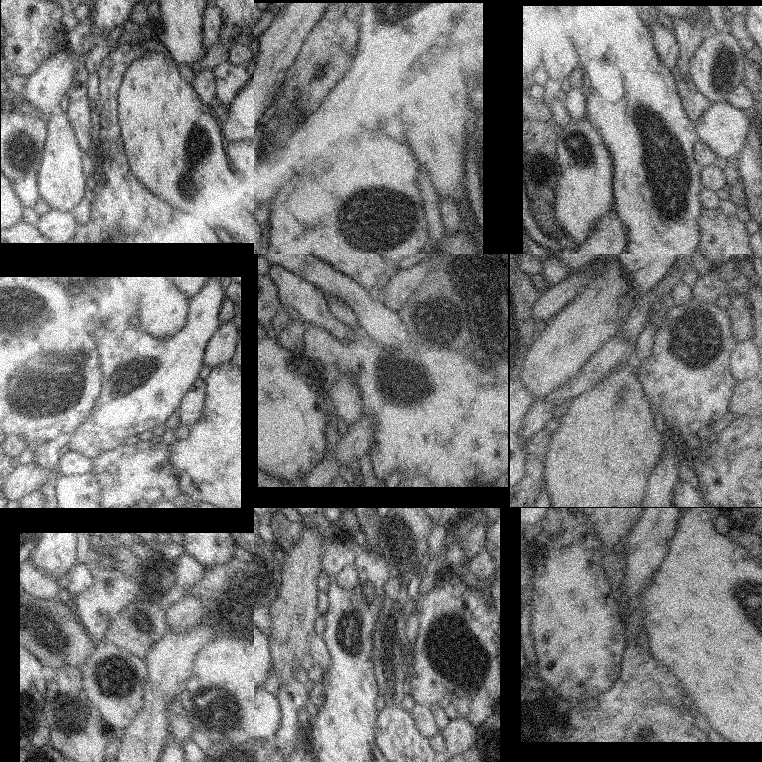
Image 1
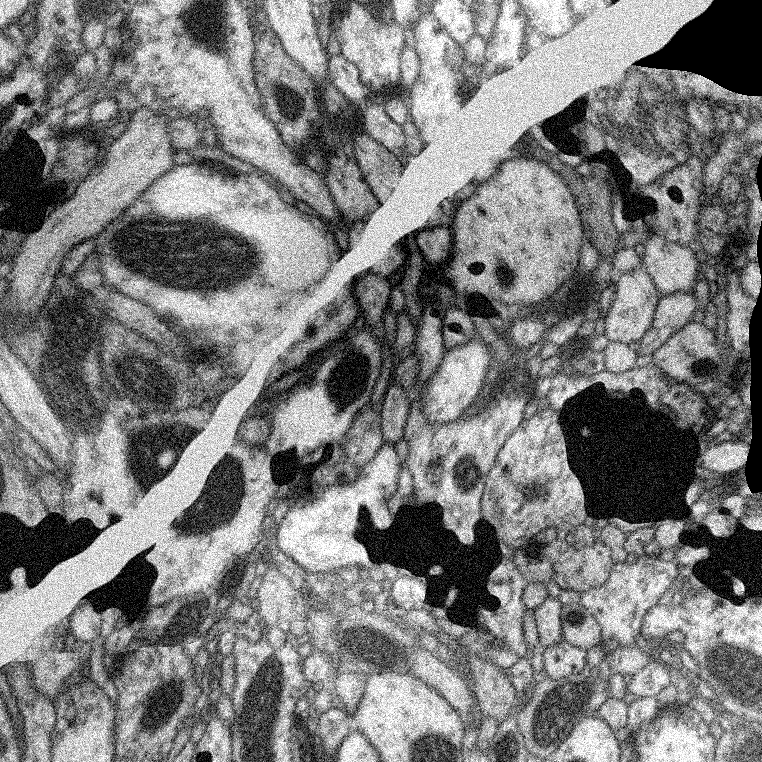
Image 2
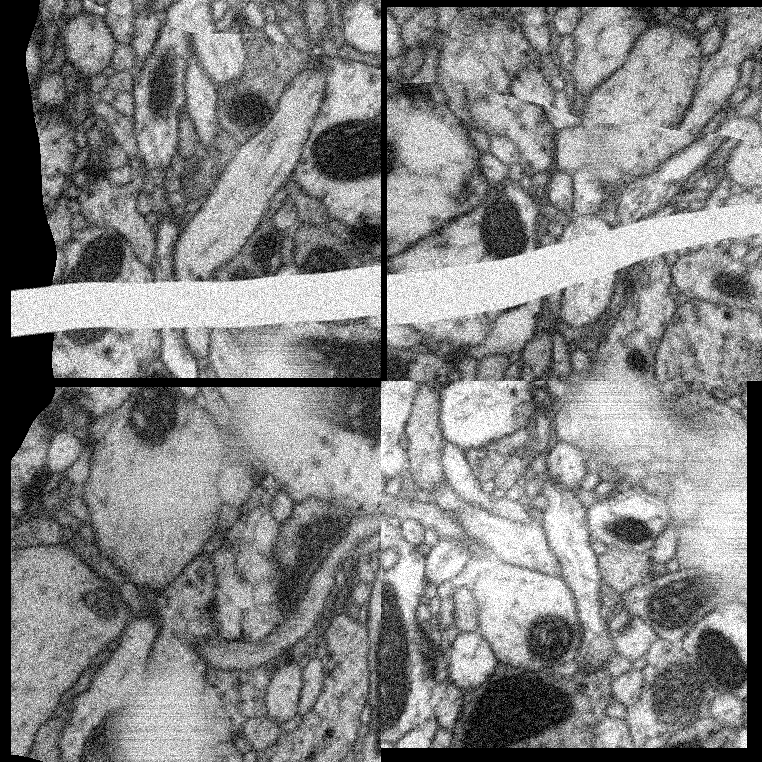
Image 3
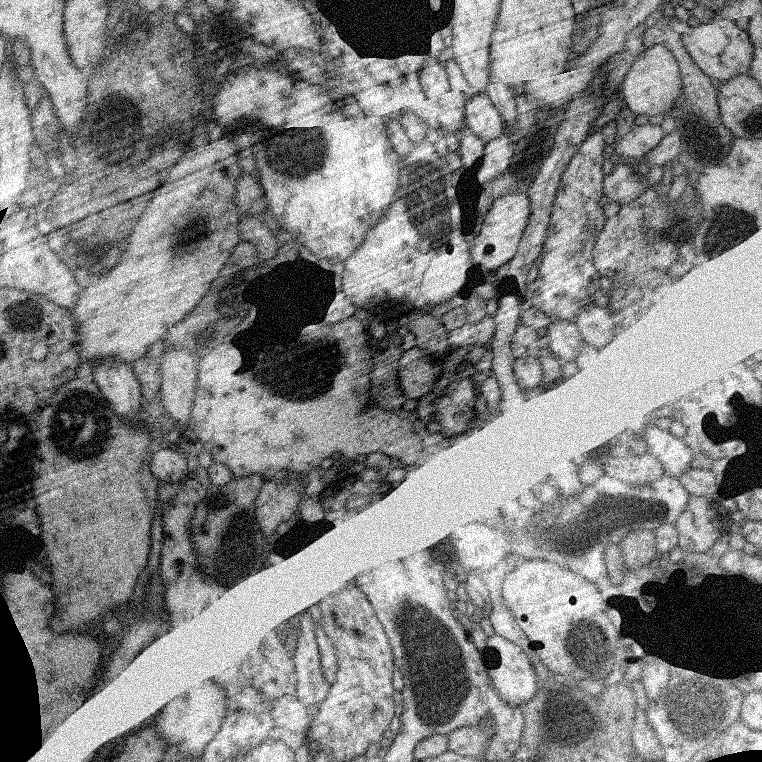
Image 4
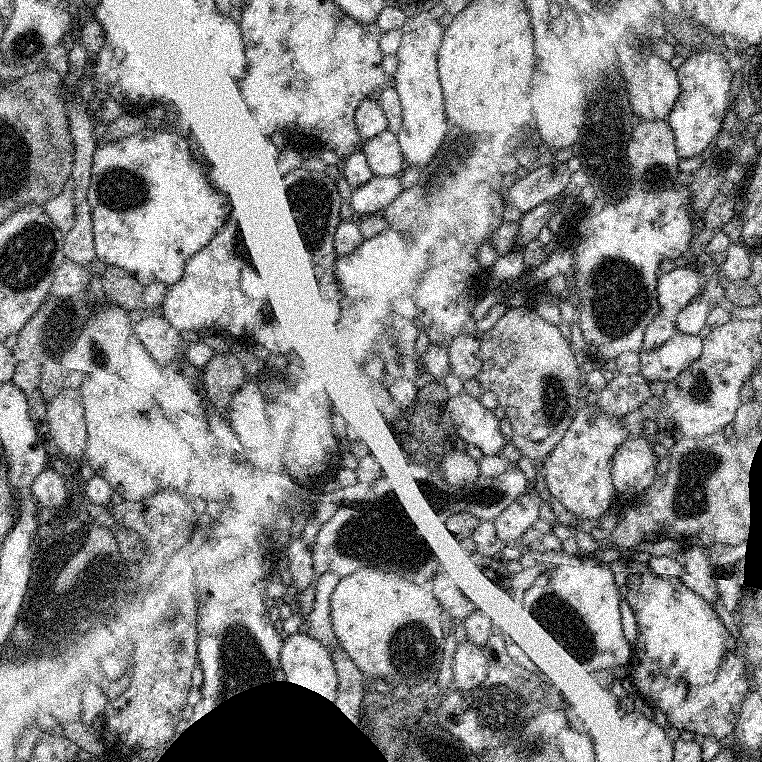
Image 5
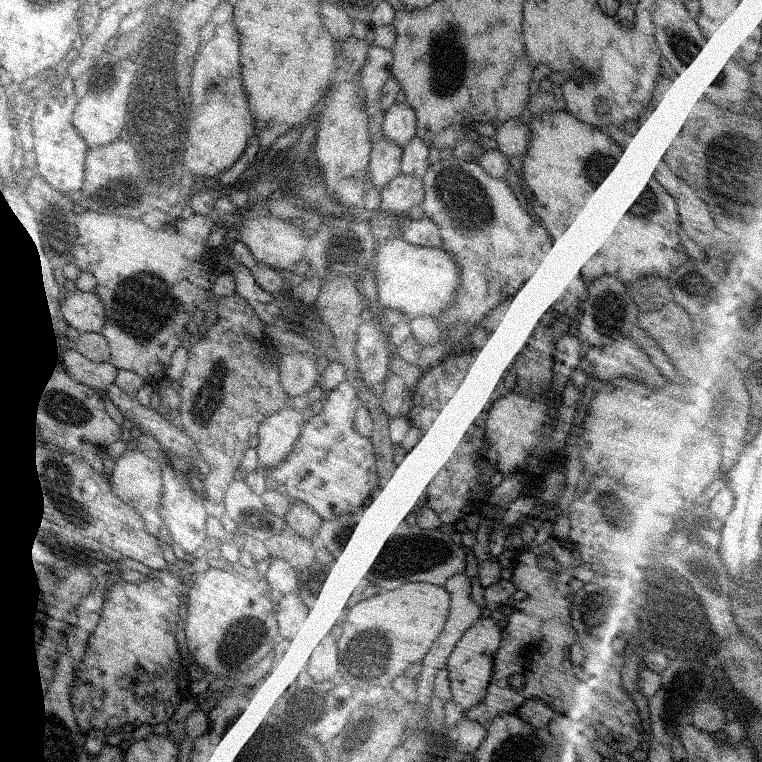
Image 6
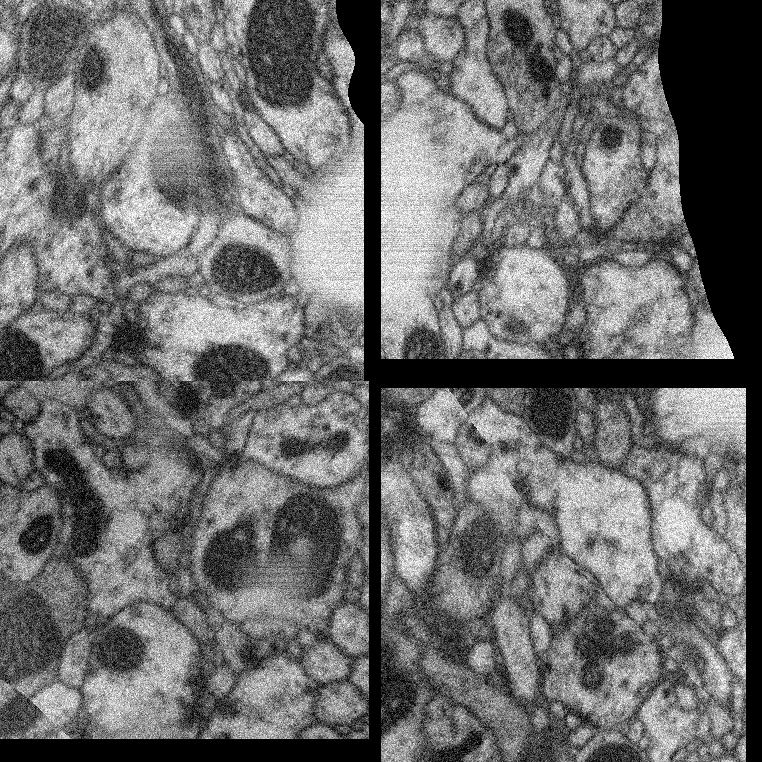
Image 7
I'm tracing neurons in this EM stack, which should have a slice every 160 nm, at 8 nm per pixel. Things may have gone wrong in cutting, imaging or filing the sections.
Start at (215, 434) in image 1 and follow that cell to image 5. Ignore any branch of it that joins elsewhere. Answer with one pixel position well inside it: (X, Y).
(248, 419)

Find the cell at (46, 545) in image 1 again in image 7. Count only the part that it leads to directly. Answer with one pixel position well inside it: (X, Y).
(472, 76)

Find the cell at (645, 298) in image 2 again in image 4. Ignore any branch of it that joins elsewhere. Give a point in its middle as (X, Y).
(653, 86)

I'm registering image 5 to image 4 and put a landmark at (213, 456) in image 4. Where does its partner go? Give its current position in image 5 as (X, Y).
(93, 479)

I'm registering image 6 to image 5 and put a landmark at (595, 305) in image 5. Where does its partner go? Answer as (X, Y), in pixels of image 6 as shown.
(154, 327)

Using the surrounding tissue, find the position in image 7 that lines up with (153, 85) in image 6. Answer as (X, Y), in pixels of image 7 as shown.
(215, 167)

